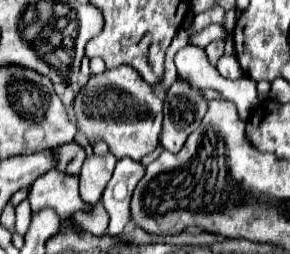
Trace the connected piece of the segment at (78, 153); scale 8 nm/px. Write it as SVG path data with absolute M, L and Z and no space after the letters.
M71 142L71 144L57 148L55 154L57 154L57 170L63 174L77 176L77 172L81 170L81 164L85 160L85 150L81 146L77 146L75 142Z

